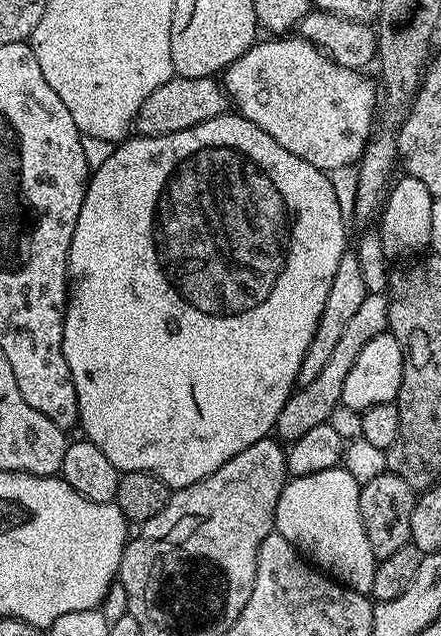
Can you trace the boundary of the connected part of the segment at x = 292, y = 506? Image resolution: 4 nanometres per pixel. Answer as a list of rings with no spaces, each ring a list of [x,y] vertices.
[[[335,467],[312,475],[287,480],[276,503],[274,528],[291,541],[311,565],[329,575],[339,585],[357,593],[369,594],[372,579],[376,579],[379,558],[368,543],[360,515],[360,482],[348,471]]]

